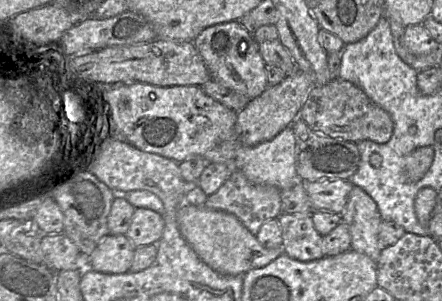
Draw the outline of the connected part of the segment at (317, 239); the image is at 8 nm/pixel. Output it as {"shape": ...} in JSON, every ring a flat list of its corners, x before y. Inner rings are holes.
{"shape":[[283,214,277,218,285,253,296,260,307,262,324,257,323,236,313,224,311,214]]}

